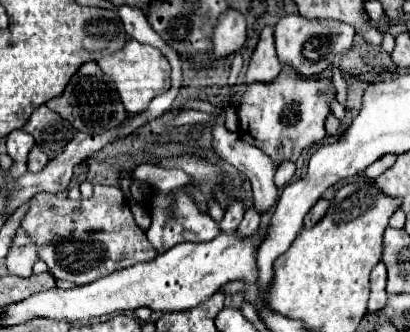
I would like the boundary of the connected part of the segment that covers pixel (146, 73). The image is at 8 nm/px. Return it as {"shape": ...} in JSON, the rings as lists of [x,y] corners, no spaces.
{"shape":[[[129,40],[121,50],[101,58],[99,68],[111,76],[111,80],[115,82],[115,88],[121,96],[121,102],[125,104],[125,110],[131,114],[139,114],[143,110],[147,110],[149,102],[157,96],[169,90],[171,86],[171,66],[167,62],[167,58],[153,46],[141,44],[137,40]]]}

